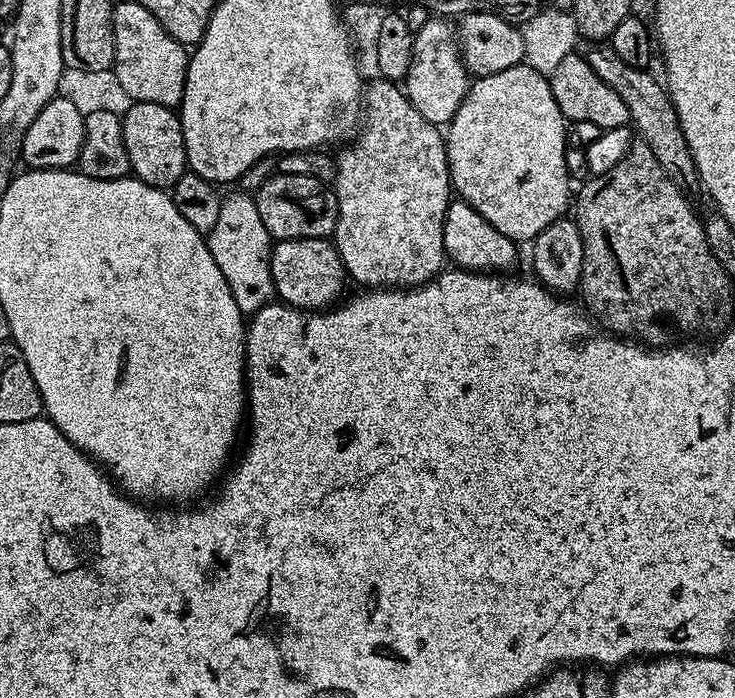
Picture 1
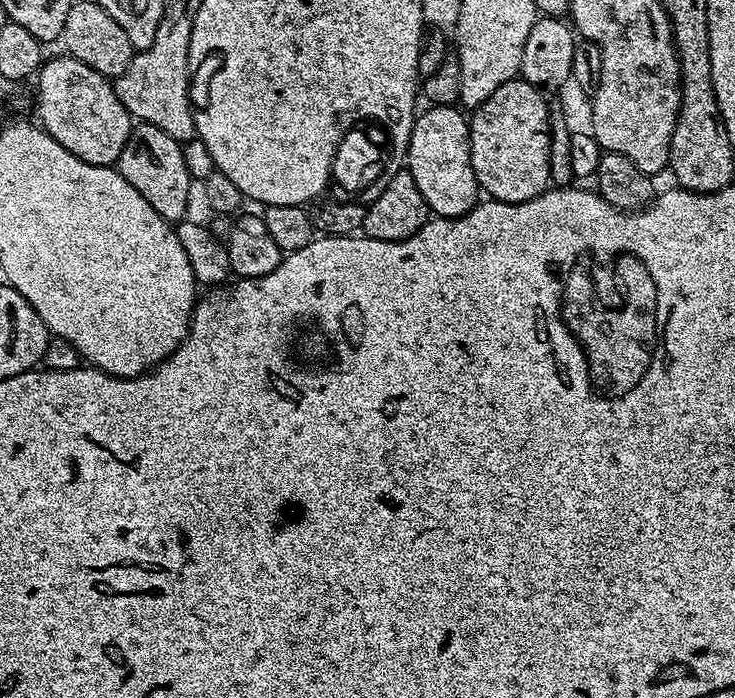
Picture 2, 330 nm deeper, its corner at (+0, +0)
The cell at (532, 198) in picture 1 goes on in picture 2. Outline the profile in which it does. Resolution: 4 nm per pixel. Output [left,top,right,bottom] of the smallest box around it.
[470,78,552,204]

